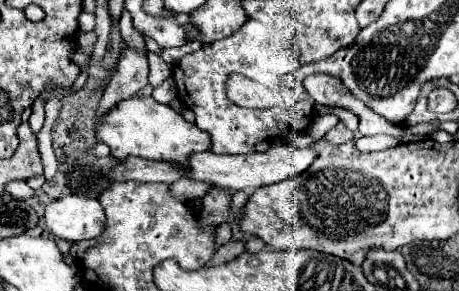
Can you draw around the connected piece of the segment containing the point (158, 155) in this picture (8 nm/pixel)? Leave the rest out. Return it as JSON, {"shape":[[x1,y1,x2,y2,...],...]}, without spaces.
{"shape":[[151,96,129,98,117,104,117,108,113,108,97,128,97,140,105,142,111,148,111,156,117,160,135,156,135,158,171,162,181,168,187,168,187,158,191,154,211,150,211,138,207,132,187,122,171,106,155,102]]}

